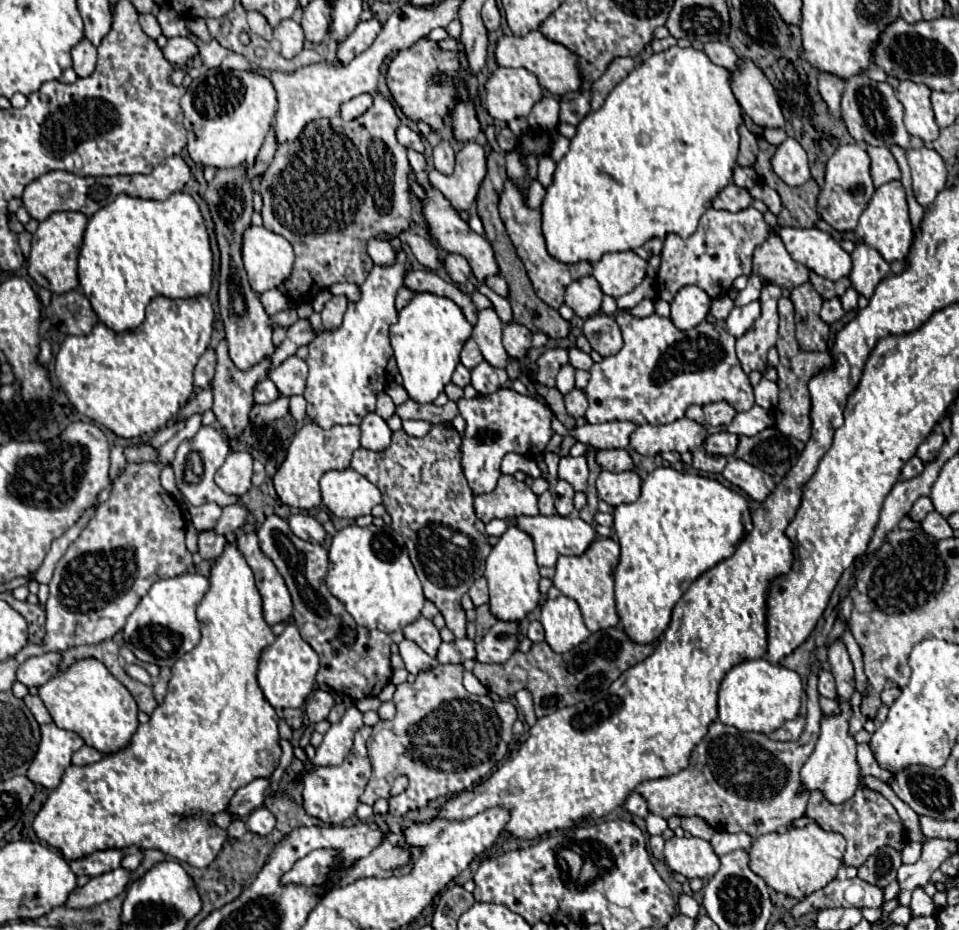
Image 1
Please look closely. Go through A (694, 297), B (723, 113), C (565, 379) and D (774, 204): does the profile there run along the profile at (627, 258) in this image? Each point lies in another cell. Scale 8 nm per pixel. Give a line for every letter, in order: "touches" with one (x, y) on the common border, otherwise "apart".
A: apart
B: touches (612, 252)
C: apart
D: apart

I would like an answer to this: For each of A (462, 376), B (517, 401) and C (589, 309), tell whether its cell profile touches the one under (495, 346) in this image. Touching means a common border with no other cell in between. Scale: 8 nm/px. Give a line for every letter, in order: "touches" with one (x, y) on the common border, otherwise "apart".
A: apart
B: apart
C: apart

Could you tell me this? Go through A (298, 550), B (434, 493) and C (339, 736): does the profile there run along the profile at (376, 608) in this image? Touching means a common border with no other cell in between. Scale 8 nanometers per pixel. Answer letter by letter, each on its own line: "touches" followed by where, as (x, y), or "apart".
A: touches (344, 605)
B: touches (410, 560)
C: apart

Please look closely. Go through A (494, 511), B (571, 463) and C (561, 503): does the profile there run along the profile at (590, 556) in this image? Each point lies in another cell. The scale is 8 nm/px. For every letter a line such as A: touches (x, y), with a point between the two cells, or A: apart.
A: apart
B: apart
C: apart

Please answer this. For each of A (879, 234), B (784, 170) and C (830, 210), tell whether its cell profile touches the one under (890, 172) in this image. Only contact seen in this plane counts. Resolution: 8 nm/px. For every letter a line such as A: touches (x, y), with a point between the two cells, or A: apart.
A: touches (887, 182)
B: apart
C: touches (870, 167)

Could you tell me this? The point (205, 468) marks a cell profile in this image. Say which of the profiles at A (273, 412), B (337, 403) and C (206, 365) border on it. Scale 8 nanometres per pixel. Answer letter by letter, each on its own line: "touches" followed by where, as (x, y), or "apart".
A: apart
B: apart
C: apart

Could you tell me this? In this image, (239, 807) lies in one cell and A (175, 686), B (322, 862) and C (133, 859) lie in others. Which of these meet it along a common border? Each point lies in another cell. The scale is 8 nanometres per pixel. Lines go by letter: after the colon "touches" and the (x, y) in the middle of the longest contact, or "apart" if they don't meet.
A: touches (244, 785)
B: apart
C: apart

